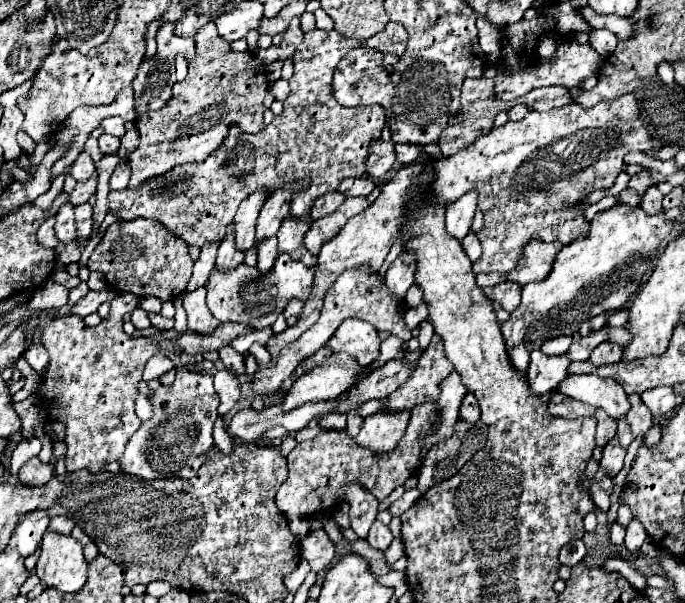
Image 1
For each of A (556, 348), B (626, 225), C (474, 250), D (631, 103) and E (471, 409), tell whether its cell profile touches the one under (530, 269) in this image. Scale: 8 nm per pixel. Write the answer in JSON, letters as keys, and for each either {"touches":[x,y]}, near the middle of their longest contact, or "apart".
{"A":"apart","B":{"touches":[548,271]},"C":"apart","D":{"touches":[526,247]},"E":"apart"}

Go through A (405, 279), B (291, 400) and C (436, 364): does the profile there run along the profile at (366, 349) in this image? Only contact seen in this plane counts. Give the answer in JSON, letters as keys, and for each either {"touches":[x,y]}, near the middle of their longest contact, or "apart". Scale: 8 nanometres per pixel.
{"A":"apart","B":{"touches":[351,356]},"C":"apart"}

